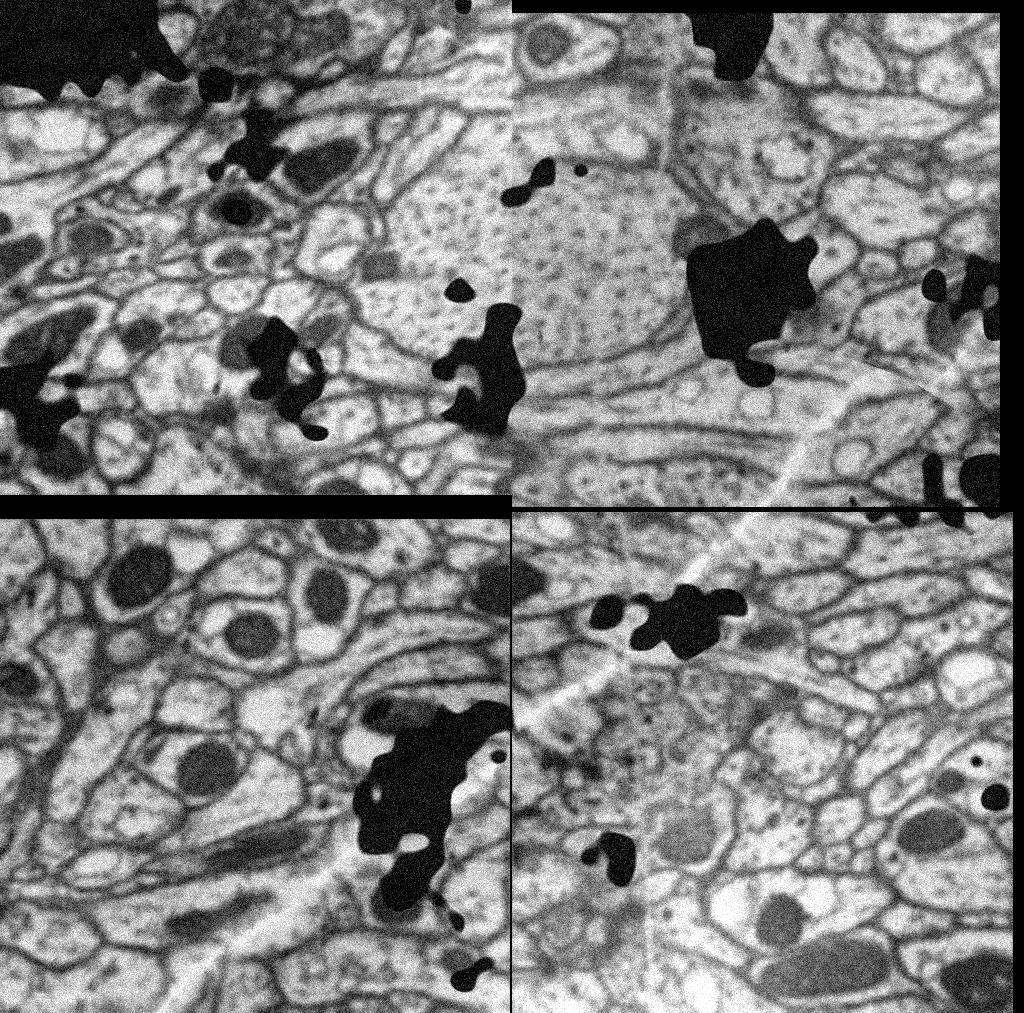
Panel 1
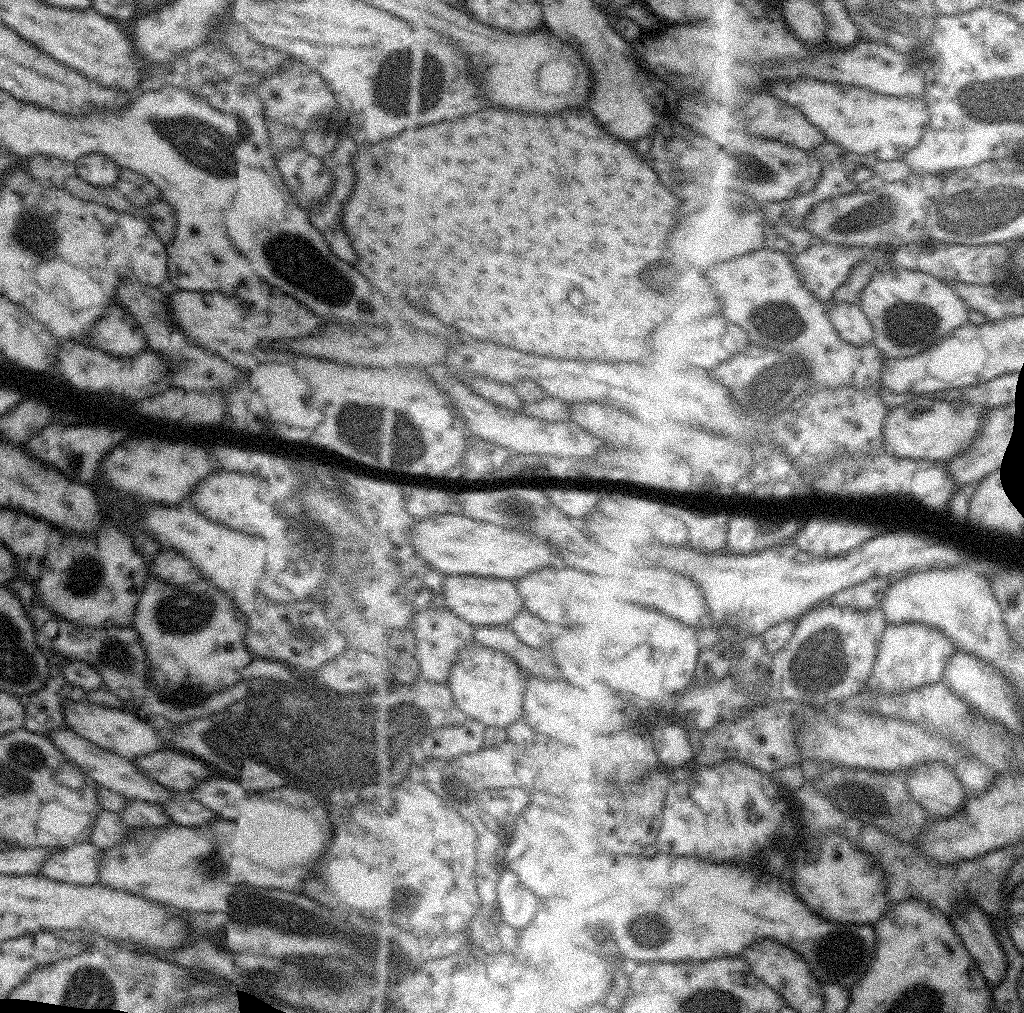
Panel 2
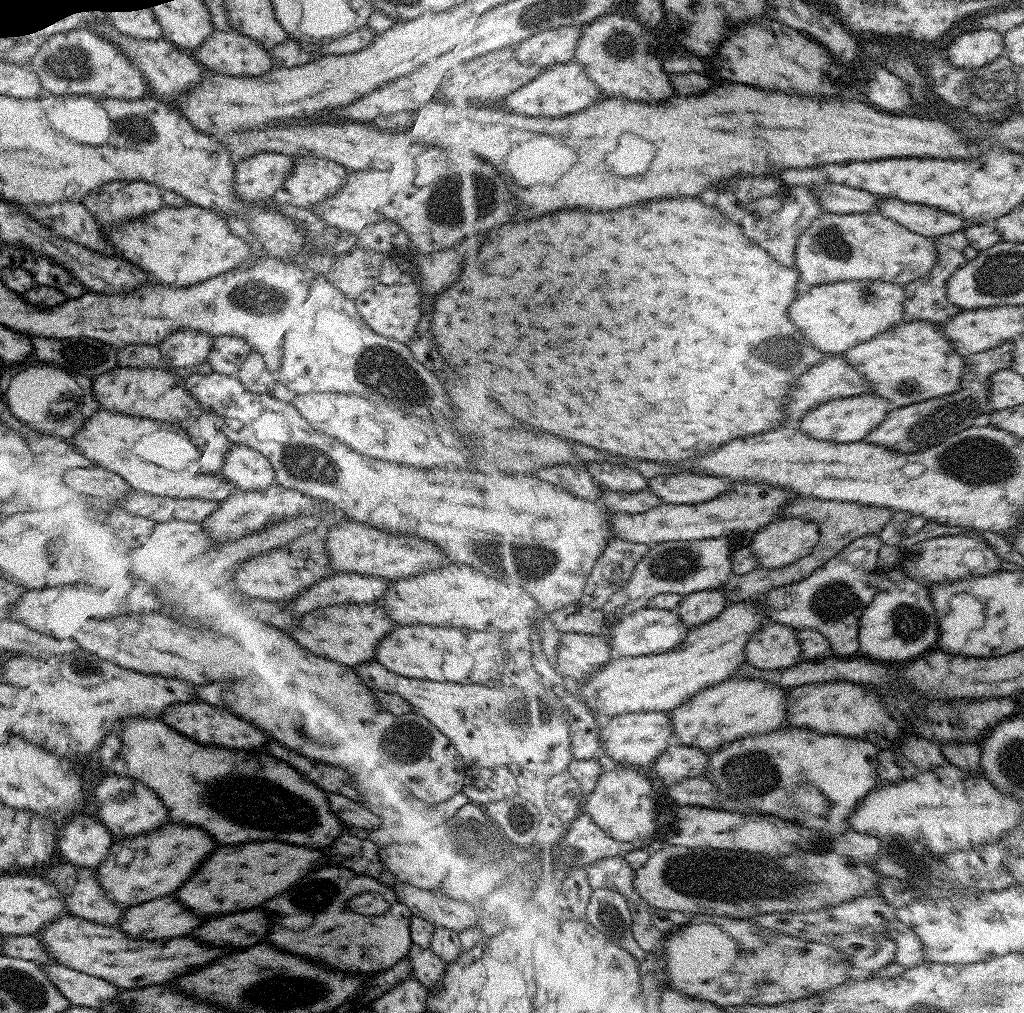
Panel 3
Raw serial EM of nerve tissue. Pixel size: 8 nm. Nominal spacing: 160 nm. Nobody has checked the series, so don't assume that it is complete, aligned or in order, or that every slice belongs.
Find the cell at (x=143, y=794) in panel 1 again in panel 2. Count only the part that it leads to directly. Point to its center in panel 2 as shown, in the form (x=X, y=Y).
(x=903, y=657)

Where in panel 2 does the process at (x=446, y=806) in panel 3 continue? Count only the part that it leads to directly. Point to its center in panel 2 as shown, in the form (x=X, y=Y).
(x=115, y=653)

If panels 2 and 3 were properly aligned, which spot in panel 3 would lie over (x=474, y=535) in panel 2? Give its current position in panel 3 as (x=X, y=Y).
(x=606, y=677)

